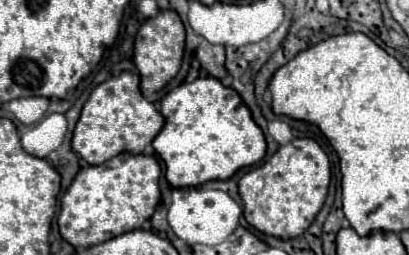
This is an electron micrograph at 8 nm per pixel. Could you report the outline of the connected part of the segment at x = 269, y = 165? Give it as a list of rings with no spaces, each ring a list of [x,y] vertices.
[[[293,139],[281,145],[277,153],[247,171],[239,181],[239,195],[243,201],[245,221],[265,233],[279,239],[293,239],[307,231],[311,217],[315,219],[325,203],[331,181],[331,167],[325,151],[313,139]]]

